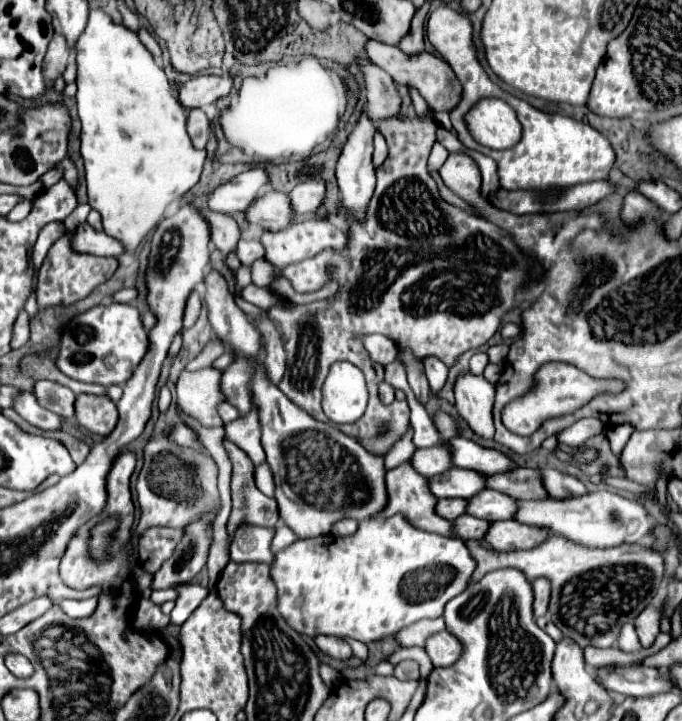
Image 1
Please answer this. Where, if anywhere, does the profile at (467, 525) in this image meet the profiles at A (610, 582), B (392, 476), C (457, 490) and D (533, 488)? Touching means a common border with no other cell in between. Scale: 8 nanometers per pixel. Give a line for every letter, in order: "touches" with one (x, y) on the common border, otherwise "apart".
A: touches (473, 538)
B: touches (452, 529)
C: apart
D: apart

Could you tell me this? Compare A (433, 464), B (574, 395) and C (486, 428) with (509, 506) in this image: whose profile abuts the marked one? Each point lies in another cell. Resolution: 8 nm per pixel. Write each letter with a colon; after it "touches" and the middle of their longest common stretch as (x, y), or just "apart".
A: apart
B: apart
C: apart

